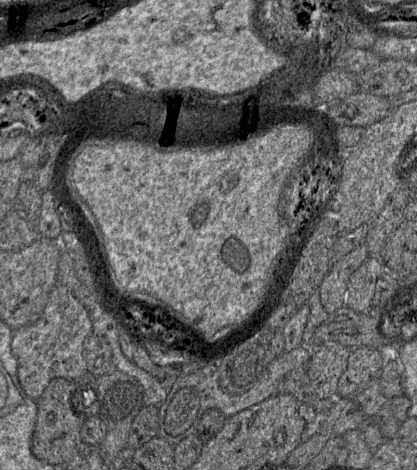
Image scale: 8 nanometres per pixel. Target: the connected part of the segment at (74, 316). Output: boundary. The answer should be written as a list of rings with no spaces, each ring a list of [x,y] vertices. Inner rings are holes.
[[[60,282],[52,288],[42,316],[33,324],[14,330],[11,349],[18,362],[18,381],[25,394],[37,402],[55,378],[75,380],[86,370],[84,341],[92,334],[92,321],[86,308]]]

